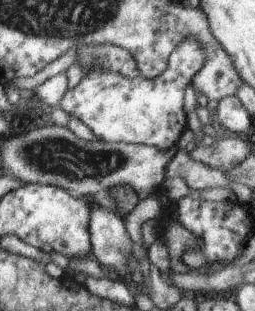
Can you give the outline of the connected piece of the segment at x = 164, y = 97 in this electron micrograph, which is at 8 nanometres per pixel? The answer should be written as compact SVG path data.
M183 39L170 56L167 70L155 79L125 78L105 69L95 69L82 75L71 90L63 93L57 108L79 119L95 135L96 141L147 145L167 151L176 145L187 125L183 113L185 85L191 81L193 73L202 69L204 62L201 47L193 39Z

